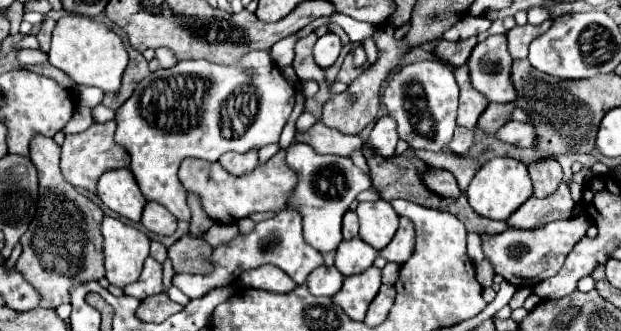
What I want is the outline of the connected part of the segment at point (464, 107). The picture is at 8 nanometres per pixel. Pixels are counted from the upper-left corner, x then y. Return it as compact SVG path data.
M456 67L454 71L456 75L456 83L460 87L460 107L458 107L458 119L456 125L458 127L470 127L474 129L478 123L480 113L486 109L488 99L482 97L472 85L470 85L470 77L468 77L468 67Z

